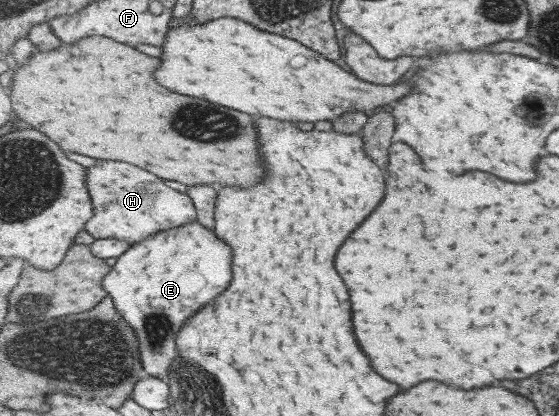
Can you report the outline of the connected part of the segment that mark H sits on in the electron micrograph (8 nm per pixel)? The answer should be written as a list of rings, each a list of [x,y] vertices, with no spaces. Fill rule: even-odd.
[[[97,161],[95,167],[89,167],[88,173],[89,193],[92,194],[96,211],[85,226],[85,230],[95,239],[121,239],[120,241],[133,246],[147,240],[148,237],[155,236],[157,232],[180,228],[198,219],[197,208],[188,193],[179,193],[167,185],[161,177],[141,167],[121,163],[121,161]]]

